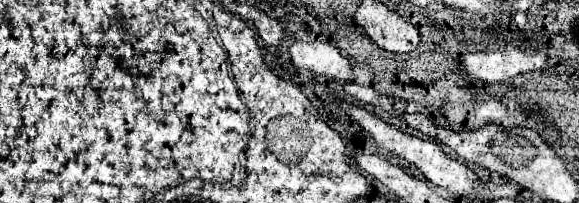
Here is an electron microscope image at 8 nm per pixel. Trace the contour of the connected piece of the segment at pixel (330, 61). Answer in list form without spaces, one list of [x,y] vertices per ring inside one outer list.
[[[296,42],[290,46],[290,60],[298,68],[312,70],[326,78],[336,78],[344,82],[354,80],[352,64],[338,48],[326,42]]]

